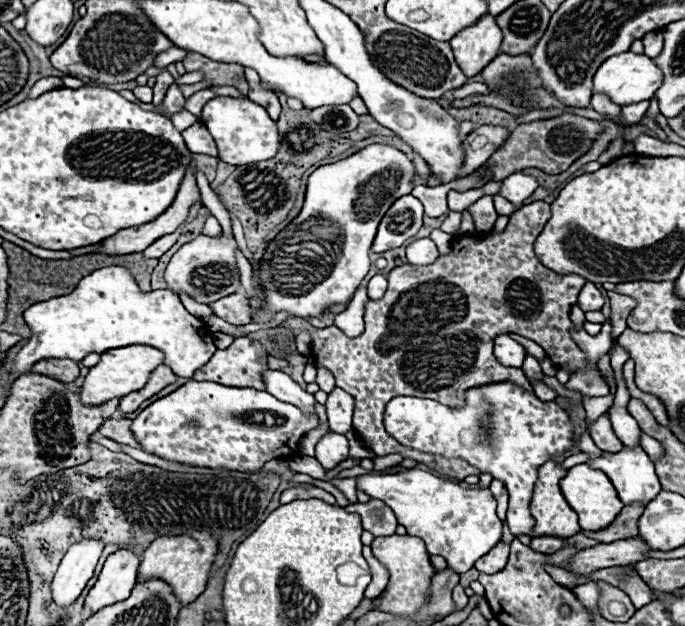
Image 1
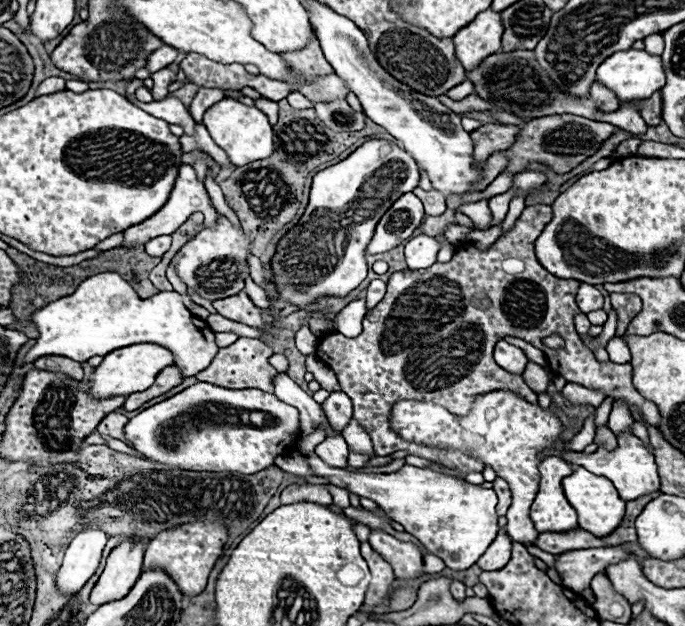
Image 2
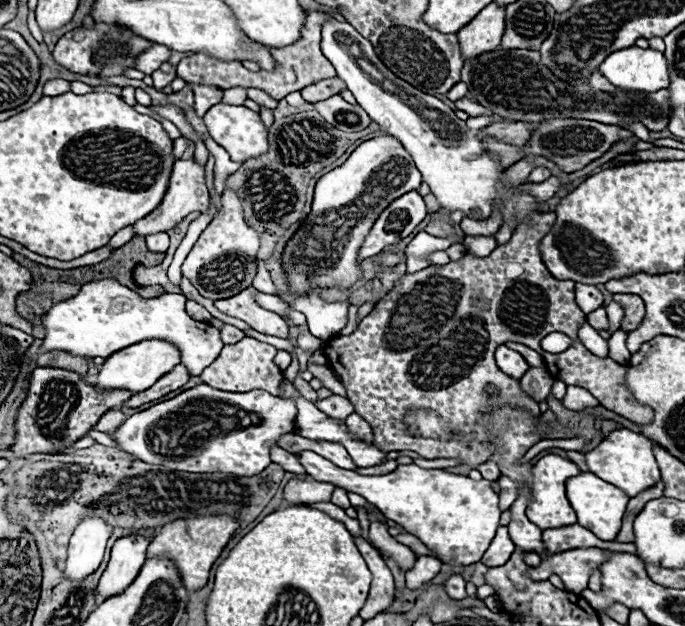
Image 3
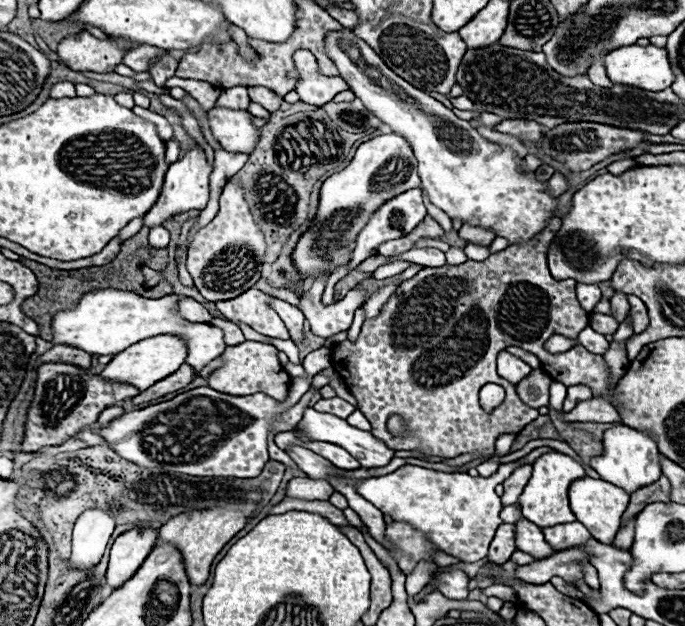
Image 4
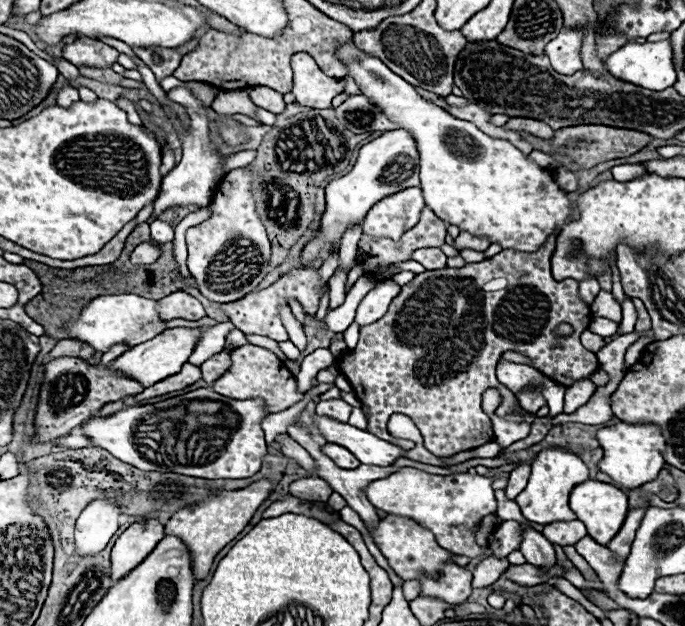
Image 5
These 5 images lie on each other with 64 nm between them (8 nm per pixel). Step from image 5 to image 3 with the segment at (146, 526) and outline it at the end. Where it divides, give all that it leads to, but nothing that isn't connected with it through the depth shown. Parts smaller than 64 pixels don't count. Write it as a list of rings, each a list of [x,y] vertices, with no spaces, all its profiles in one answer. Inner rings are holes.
[[[130,534],[122,536],[116,540],[112,546],[110,562],[108,568],[104,570],[100,582],[98,582],[98,602],[110,598],[110,594],[118,594],[134,582],[138,576],[138,570],[142,568],[146,560],[146,550],[148,550],[150,538]]]

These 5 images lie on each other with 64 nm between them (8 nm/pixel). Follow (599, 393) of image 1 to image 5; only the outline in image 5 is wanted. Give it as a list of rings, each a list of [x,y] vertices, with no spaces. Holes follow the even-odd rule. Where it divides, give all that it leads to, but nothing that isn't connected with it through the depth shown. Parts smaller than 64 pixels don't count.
[[[589,379],[580,380],[567,387],[566,396],[564,396],[564,414],[572,414],[580,406],[584,406],[596,388],[596,385]]]

